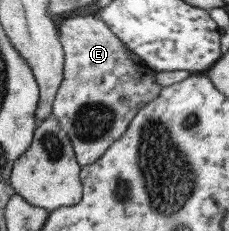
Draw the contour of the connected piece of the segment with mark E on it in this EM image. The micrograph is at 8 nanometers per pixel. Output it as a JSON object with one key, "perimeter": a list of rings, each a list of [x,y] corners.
{"perimeter":[[[67,18],[59,24],[57,34],[63,50],[62,81],[52,102],[51,115],[69,138],[77,164],[81,167],[93,164],[113,141],[125,133],[135,113],[158,95],[161,86],[155,82],[154,70],[133,63],[128,58],[126,46],[99,18]]]}

